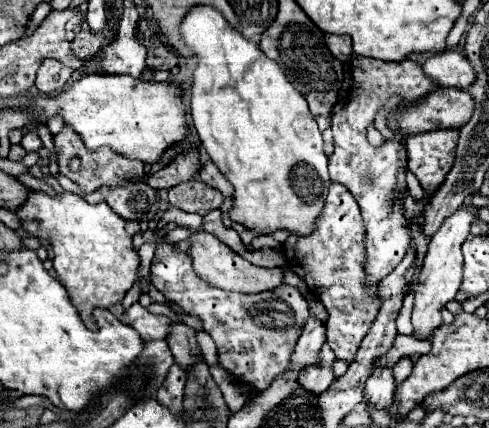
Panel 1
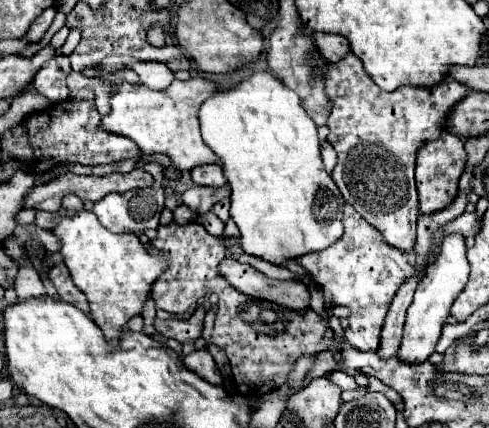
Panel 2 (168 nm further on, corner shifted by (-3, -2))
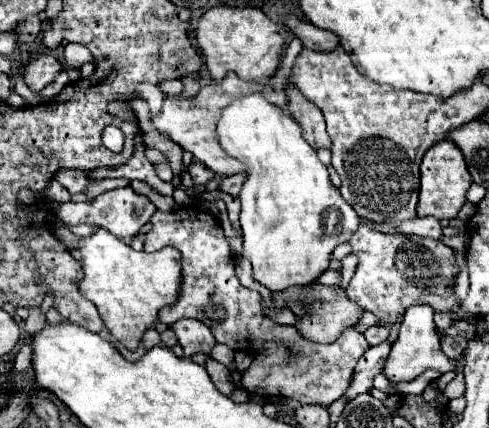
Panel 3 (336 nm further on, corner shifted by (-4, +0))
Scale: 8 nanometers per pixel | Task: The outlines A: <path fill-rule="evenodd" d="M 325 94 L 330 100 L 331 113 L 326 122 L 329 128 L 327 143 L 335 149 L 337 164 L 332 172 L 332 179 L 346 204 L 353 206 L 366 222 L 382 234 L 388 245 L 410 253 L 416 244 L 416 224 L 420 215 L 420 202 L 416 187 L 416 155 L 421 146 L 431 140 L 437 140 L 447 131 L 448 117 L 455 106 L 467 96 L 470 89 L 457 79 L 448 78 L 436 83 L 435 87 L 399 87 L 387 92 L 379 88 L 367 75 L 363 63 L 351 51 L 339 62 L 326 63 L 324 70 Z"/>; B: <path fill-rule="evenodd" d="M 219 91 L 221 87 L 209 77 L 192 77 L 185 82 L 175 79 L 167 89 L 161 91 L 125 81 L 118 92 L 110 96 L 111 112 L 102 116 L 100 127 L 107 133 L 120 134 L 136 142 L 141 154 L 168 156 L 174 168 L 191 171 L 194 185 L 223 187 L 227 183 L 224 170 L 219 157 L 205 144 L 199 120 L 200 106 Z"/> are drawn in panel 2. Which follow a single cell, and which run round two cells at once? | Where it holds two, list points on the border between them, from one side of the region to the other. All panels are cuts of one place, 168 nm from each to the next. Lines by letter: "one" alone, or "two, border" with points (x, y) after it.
A: one
B: two, border (220, 164), (205, 163), (203, 165), (196, 165), (190, 170)

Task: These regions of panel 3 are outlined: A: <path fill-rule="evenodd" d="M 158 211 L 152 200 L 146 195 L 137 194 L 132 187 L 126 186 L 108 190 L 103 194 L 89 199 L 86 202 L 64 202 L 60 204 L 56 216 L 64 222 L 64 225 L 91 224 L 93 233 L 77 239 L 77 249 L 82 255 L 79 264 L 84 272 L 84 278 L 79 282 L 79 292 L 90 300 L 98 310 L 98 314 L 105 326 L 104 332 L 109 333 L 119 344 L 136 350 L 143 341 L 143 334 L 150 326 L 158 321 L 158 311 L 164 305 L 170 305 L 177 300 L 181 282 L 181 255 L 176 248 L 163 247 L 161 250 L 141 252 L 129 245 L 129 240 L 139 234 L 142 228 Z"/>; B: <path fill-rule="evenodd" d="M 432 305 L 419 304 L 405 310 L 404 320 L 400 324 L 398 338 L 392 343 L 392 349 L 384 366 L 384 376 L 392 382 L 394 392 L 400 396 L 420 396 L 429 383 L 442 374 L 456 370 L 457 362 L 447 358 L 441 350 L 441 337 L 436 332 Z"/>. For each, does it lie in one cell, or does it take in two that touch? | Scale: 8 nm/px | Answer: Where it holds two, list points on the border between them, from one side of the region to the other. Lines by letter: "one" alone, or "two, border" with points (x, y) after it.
A: two, border (94, 226), (97, 224), (123, 240), (128, 240)
B: two, border (441, 374), (433, 368), (428, 368), (414, 379), (394, 383)

